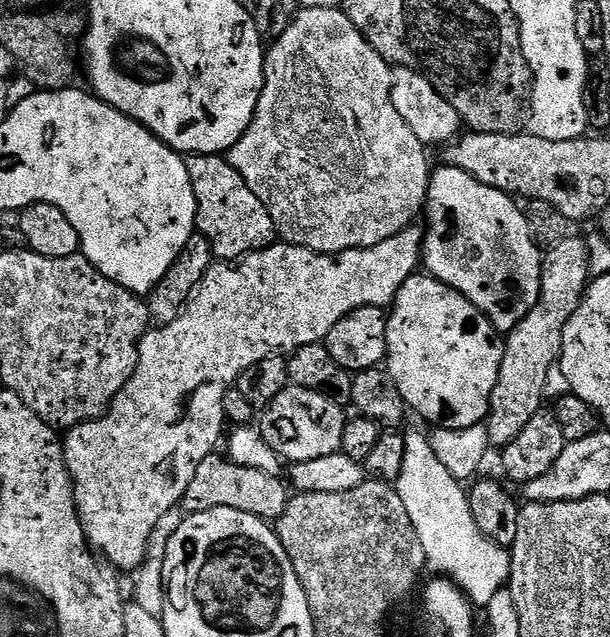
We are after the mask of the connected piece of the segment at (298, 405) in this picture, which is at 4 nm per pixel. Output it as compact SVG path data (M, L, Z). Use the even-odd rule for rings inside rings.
M288 386L261 413L260 431L264 442L283 461L288 460L291 465L310 462L333 452L341 452L344 426L348 419L347 413L342 412L345 412L343 405L324 398L324 394Z

